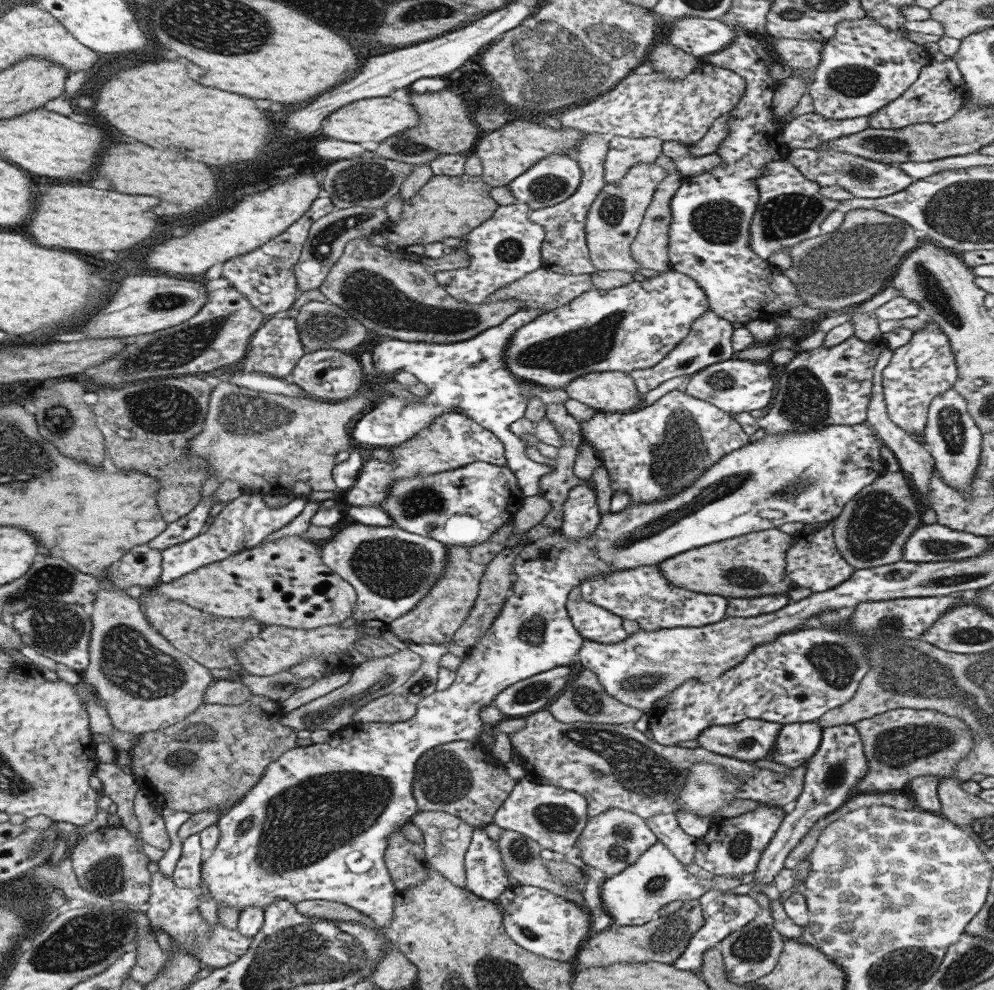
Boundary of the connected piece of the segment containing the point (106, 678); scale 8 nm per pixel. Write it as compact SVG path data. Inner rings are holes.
M101 588L105 593L98 594L91 615L92 630L89 646L89 665L80 673L82 682L95 692L99 700L106 702L108 716L114 730L144 734L168 728L184 720L203 700L205 690L216 681L208 668L180 652L163 635L154 629L148 617L142 612L140 602L126 594L121 588Z

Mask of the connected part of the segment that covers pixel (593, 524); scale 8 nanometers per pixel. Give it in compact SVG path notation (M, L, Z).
M585 482L568 493L563 508L564 520L560 529L567 539L575 541L591 535L598 526L600 513L596 504L596 492L592 484Z

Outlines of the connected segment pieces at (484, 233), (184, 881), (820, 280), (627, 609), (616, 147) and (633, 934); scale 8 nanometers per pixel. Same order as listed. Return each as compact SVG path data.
M520 201L499 206L488 220L462 237L462 243L467 243L467 253L471 256L469 265L437 272L438 284L459 301L480 304L493 292L506 288L530 272L542 268L541 244L545 239L545 230L543 226L529 219L529 212L527 204Z
M199 834L182 840L182 855L176 863L172 881L178 888L198 889L202 878L202 848Z
M856 208L844 210L844 213L842 224L836 230L820 233L814 238L800 241L790 247L789 256L792 257L792 264L782 272L794 283L799 298L810 308L819 308L823 314L862 304L886 290L891 286L900 260L913 251L922 238L922 234L913 226L882 211Z
M657 565L624 570L617 568L609 574L583 580L580 590L584 601L607 609L623 620L635 620L642 631L714 624L726 618L725 614L730 602L723 596L692 592L670 584L661 575Z
M611 136L605 156L604 180L614 184L635 164L652 164L662 152L663 142L658 138L626 138Z
M699 899L683 901L683 906L668 916L659 916L646 924L606 928L588 939L577 954L578 968L605 967L614 963L659 962L672 964L688 947L693 934L705 923Z

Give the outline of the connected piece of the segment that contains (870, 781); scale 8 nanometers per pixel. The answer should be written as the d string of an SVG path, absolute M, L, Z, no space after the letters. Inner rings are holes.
M892 709L853 723L863 742L868 772L856 784L856 792L898 792L915 776L948 776L974 744L970 727L959 718L934 710Z

